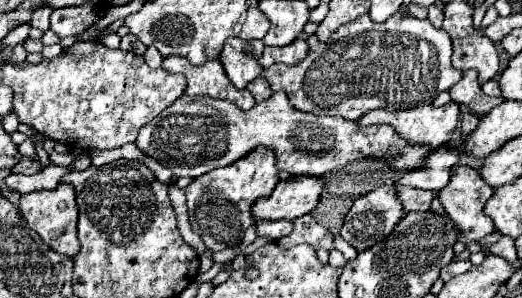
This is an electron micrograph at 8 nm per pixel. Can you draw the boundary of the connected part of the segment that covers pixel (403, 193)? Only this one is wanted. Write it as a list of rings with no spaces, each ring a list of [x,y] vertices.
[[[398,187],[398,197],[404,205],[404,209],[418,211],[418,213],[428,213],[432,207],[432,199],[436,197],[436,191],[422,191],[422,189],[412,189],[412,187]]]

